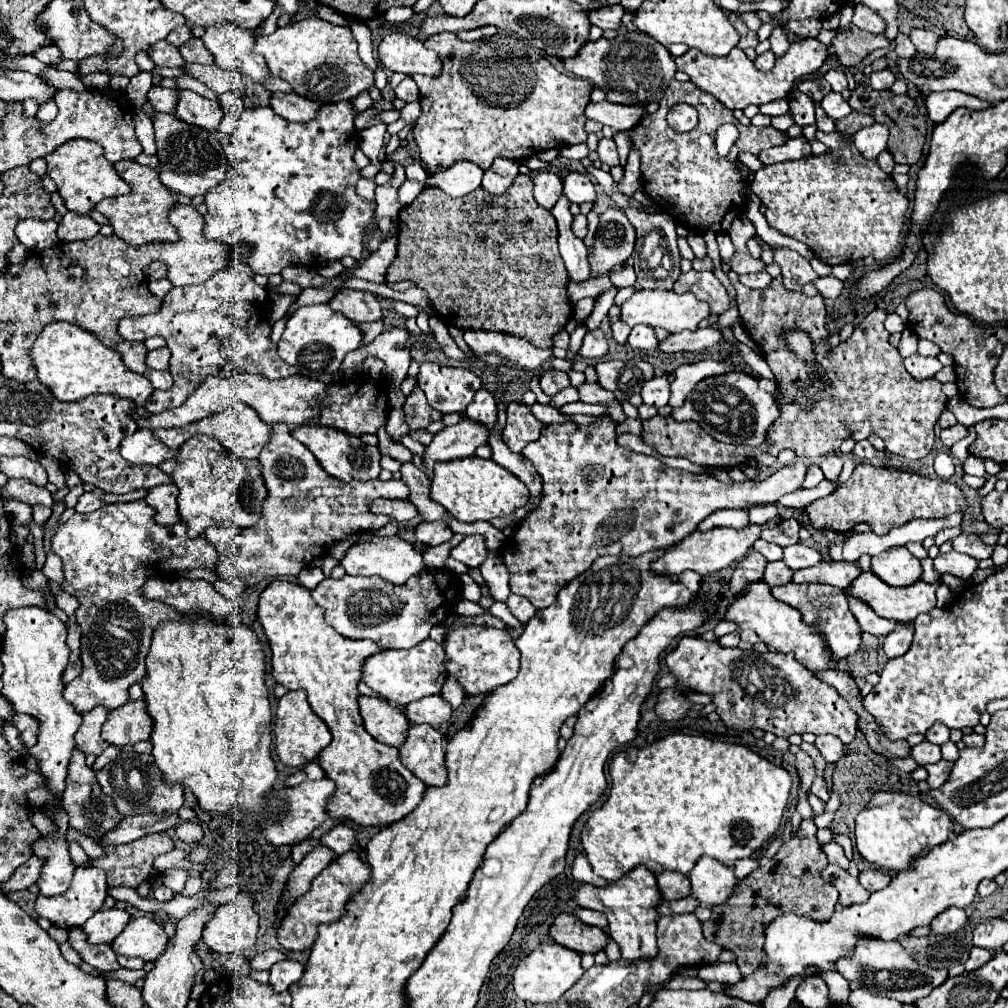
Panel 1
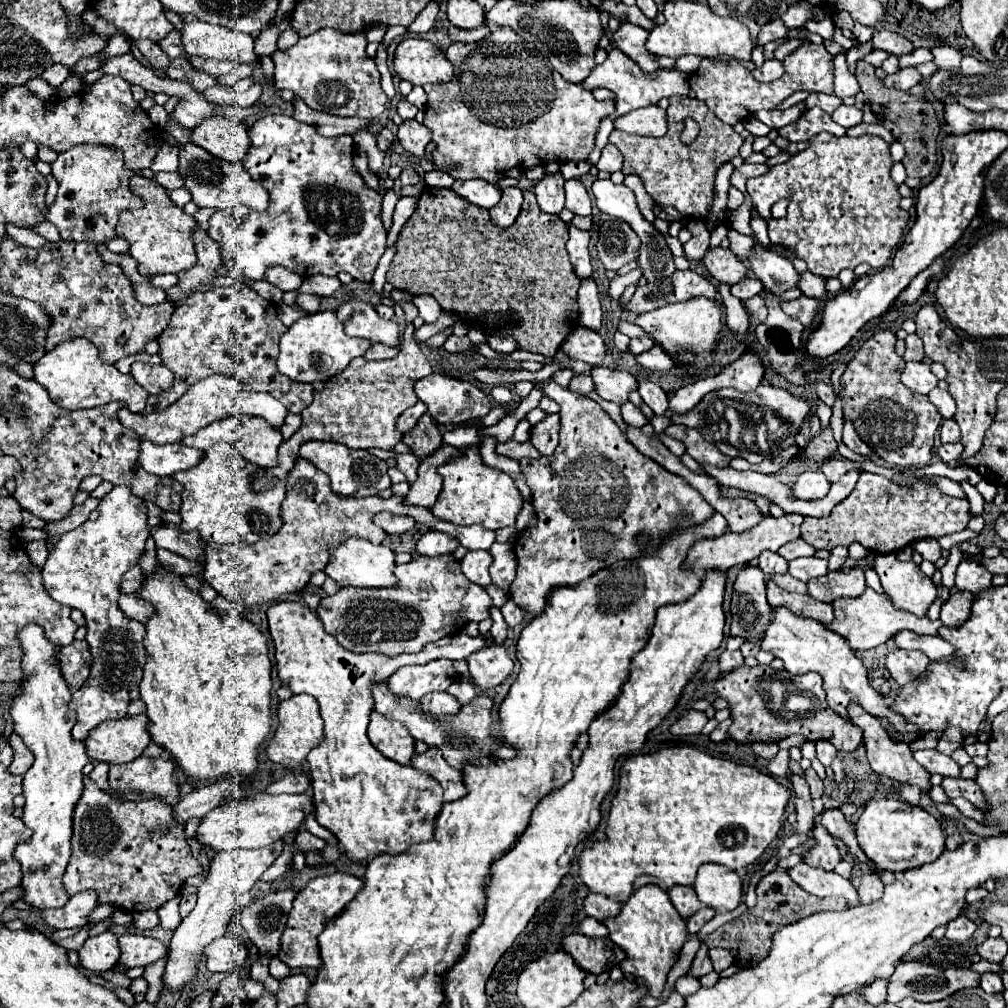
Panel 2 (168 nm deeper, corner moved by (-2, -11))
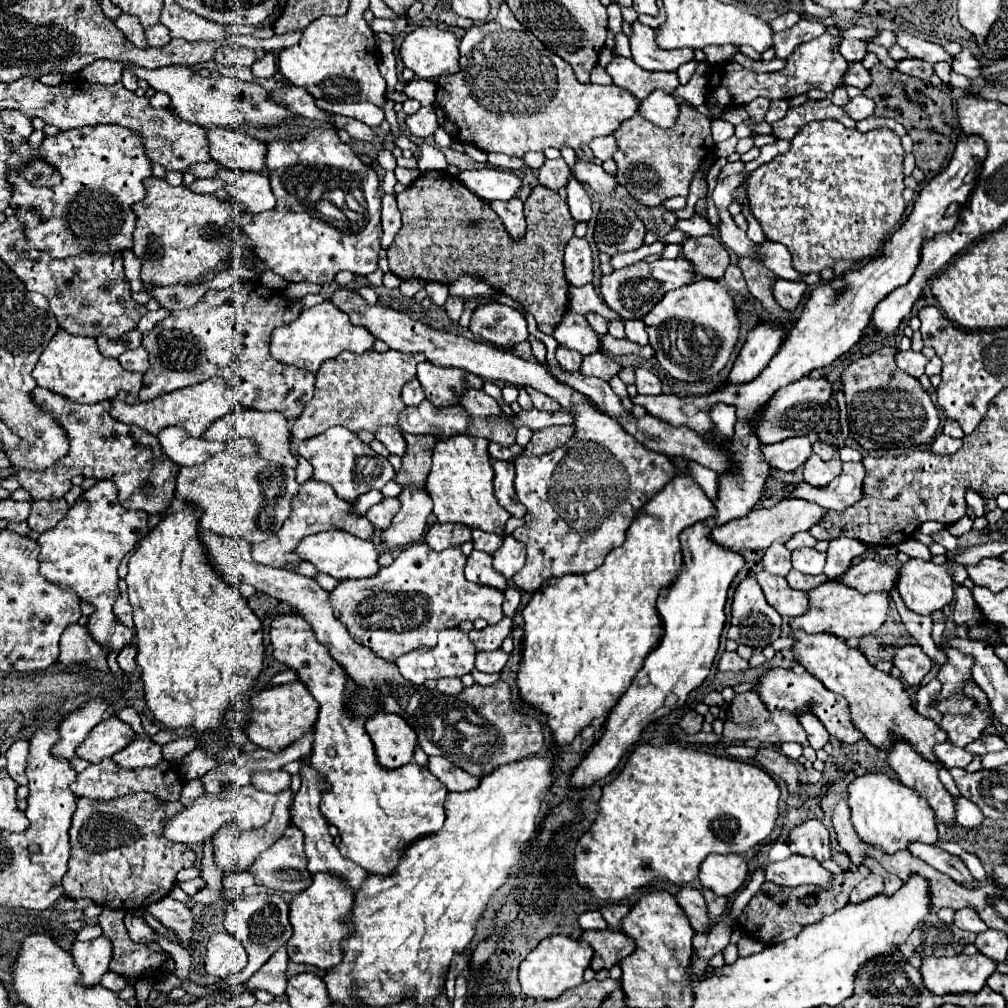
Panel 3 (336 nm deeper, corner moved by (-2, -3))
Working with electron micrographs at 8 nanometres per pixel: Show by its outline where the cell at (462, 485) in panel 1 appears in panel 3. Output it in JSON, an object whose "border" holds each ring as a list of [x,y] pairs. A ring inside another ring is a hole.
{"border":[[[469,434],[441,438],[433,448],[433,466],[427,476],[425,490],[433,500],[433,514],[439,522],[459,522],[503,538],[509,512],[505,512],[493,496],[493,468],[489,462],[487,446],[489,440]]]}

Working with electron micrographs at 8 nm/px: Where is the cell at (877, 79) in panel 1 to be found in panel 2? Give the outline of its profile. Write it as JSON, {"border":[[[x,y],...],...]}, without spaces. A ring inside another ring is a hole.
{"border":[[[903,68],[903,70],[887,76],[883,80],[883,84],[889,88],[897,88],[897,90],[909,90],[915,84],[919,84],[919,80],[921,80],[921,74],[917,72],[917,68]]]}

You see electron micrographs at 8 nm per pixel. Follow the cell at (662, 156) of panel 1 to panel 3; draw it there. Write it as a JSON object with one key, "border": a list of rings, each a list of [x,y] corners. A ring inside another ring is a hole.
{"border":[[[681,104],[681,114],[673,128],[657,128],[635,114],[625,120],[613,136],[617,140],[617,152],[613,154],[617,164],[617,184],[645,206],[659,206],[673,196],[687,196],[691,178],[715,146],[711,138],[711,120],[687,104]]]}

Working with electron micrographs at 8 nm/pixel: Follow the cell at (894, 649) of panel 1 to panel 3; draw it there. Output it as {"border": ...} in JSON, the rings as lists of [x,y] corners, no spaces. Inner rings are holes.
{"border":[[[903,646],[895,652],[893,664],[901,670],[903,680],[911,686],[919,686],[921,680],[929,674],[933,662],[931,658],[921,650],[921,646]]]}

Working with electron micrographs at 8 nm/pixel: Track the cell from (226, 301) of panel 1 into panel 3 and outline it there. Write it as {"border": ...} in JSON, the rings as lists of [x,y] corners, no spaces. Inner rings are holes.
{"border":[[[237,282],[225,290],[207,290],[199,304],[171,312],[167,318],[157,322],[153,330],[143,334],[143,348],[149,352],[151,368],[143,374],[143,388],[139,392],[139,398],[147,402],[177,388],[185,388],[209,378],[223,378],[231,388],[237,390],[237,406],[253,406],[267,412],[277,410],[295,420],[303,412],[305,404],[313,398],[315,374],[273,360],[269,354],[269,344],[273,330],[277,326],[293,322],[301,314],[301,310],[301,300],[287,298],[283,292],[269,290],[265,286],[259,286],[257,282]]]}

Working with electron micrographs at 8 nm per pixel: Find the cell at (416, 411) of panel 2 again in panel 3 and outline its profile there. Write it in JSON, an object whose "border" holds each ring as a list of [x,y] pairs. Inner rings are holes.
{"border":[[[413,378],[409,384],[405,384],[401,396],[403,396],[405,406],[417,406],[417,404],[421,404],[425,400],[425,392],[423,392],[423,388],[421,388],[417,378]]]}

